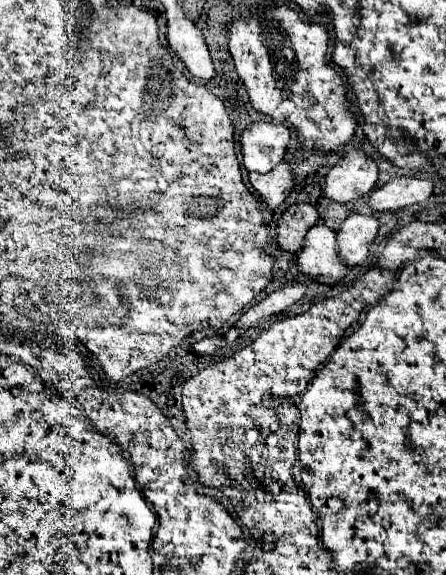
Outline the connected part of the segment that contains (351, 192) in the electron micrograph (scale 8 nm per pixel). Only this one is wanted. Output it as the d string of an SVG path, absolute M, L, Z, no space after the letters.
M346 145L338 163L328 171L324 197L350 203L368 195L378 181L378 165L360 147Z

